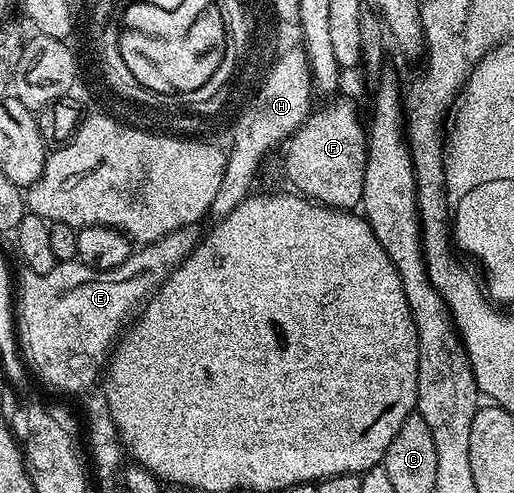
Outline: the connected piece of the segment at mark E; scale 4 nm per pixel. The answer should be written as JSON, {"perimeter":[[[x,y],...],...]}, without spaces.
{"perimeter":[[[200,224],[185,226],[157,242],[140,246],[112,270],[100,270],[78,259],[56,262],[47,274],[33,273],[22,266],[17,273],[16,331],[32,370],[45,384],[59,391],[90,390],[97,377],[102,376],[124,325],[191,255],[202,238],[201,228]]]}

